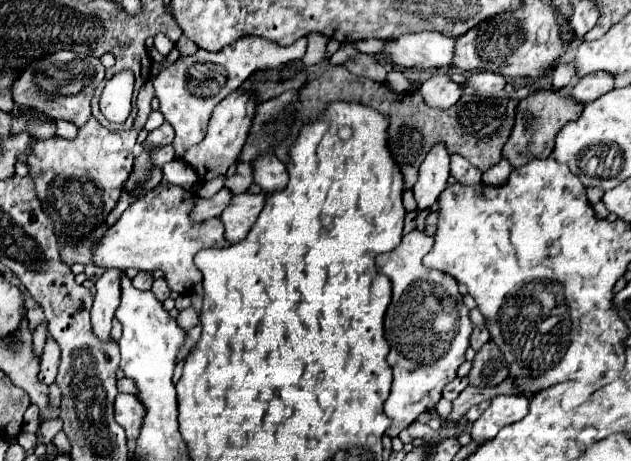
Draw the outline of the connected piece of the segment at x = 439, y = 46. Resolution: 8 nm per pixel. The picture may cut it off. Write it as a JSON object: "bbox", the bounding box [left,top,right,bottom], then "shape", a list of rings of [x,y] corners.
{"bbox":[384,32,456,68],"shape":[[[440,32],[404,34],[386,46],[384,54],[406,68],[448,68],[454,60],[456,38]]]}

